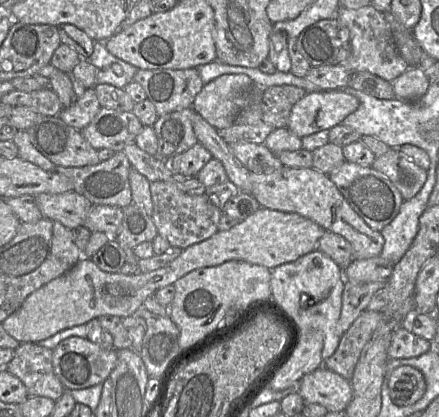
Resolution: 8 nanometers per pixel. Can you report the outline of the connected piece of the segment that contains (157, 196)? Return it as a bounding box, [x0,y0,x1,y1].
[150,179,223,249]

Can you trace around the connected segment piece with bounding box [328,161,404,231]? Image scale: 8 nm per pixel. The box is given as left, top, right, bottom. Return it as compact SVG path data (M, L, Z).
M345 161L332 171L328 177L353 208L353 210L373 230L381 231L399 213L404 199L394 184L382 173L371 167L364 167Z

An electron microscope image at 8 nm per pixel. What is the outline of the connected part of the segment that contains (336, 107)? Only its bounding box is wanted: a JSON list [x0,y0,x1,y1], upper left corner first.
[287,90,358,138]

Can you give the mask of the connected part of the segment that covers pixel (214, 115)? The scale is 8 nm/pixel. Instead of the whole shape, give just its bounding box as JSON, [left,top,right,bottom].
[193,74,254,130]

